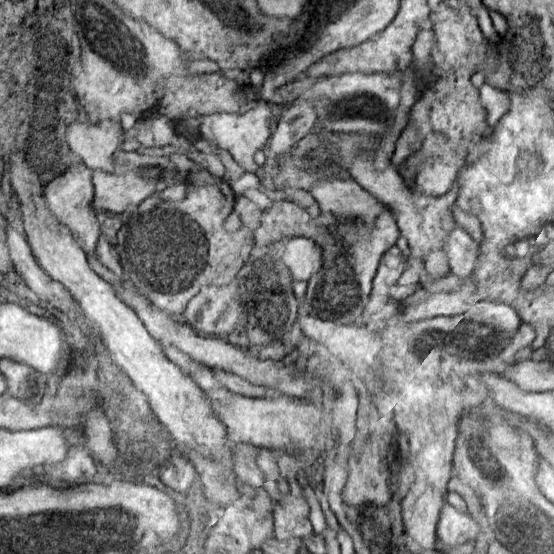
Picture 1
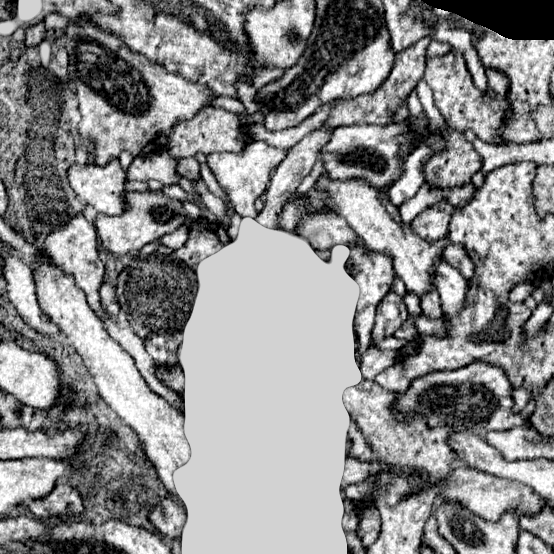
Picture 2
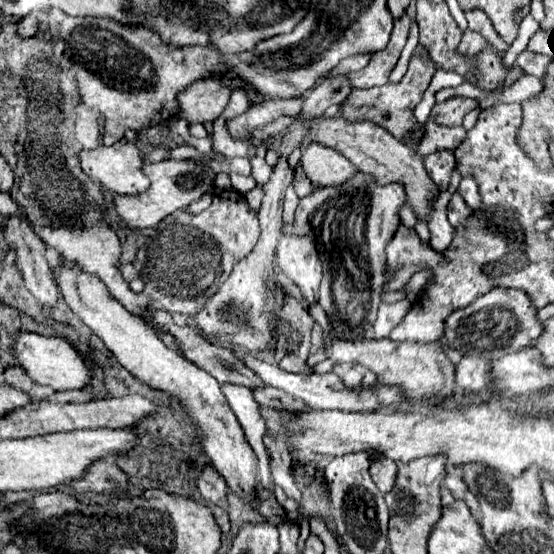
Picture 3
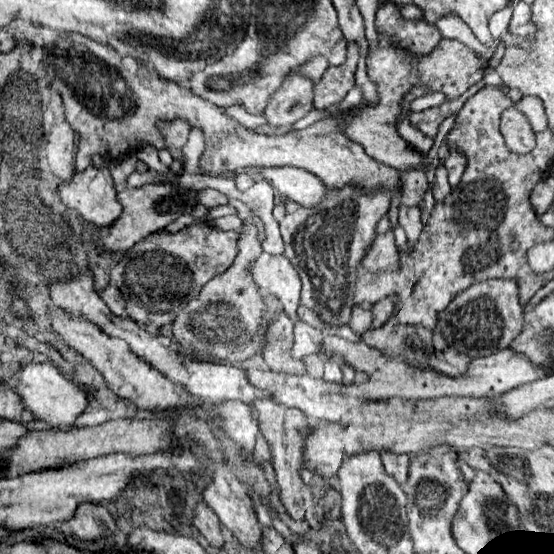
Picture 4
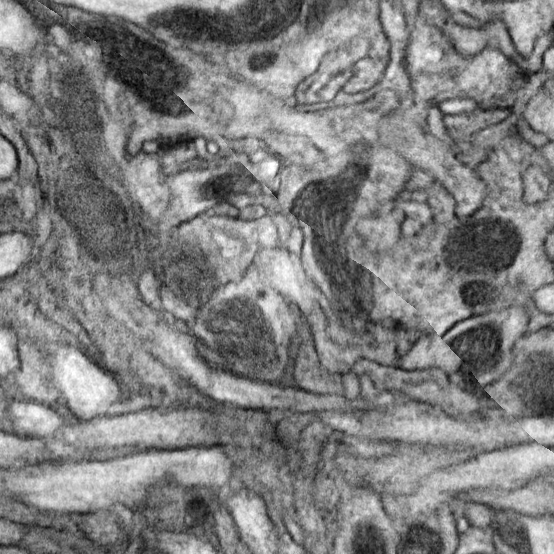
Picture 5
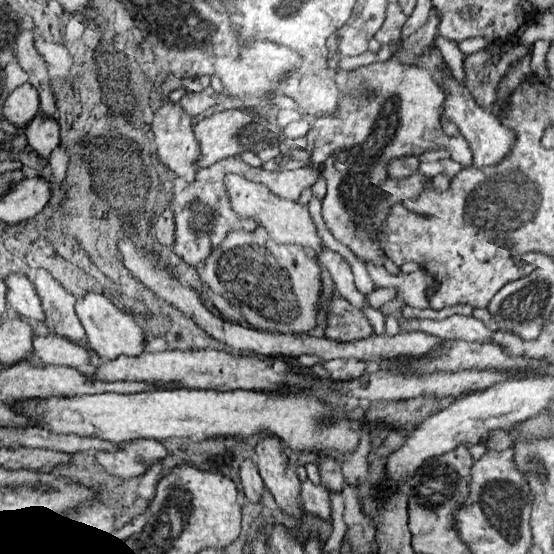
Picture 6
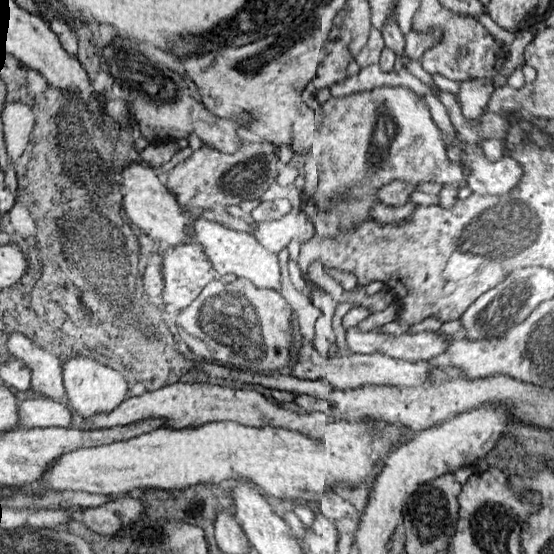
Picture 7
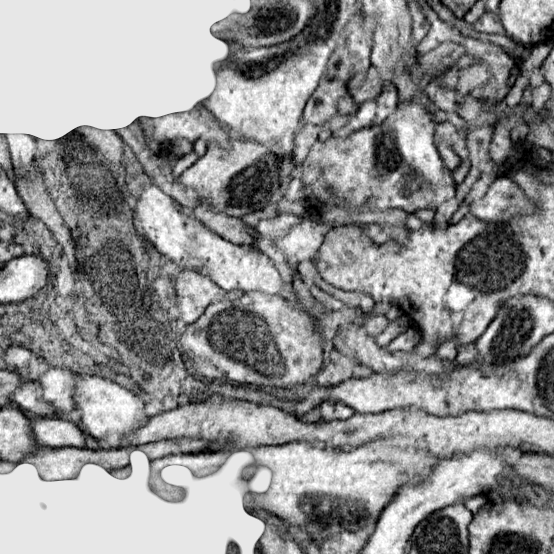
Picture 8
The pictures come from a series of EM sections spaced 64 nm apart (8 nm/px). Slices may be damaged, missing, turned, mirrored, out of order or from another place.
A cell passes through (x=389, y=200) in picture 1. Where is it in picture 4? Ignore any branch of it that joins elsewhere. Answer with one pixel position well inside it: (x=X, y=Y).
(x=110, y=101)

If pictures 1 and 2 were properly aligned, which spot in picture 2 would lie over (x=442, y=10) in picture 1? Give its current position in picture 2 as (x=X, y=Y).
(x=438, y=65)

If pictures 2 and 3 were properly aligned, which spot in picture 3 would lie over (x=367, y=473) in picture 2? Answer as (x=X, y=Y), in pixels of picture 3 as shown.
(x=385, y=428)

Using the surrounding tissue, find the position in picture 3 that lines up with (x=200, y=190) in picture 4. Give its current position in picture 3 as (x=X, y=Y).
(x=231, y=162)

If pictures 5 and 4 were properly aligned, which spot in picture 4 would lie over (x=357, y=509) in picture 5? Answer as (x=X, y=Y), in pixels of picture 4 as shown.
(x=360, y=477)

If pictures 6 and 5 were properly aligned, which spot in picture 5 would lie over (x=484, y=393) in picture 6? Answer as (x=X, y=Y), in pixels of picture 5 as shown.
(x=465, y=463)

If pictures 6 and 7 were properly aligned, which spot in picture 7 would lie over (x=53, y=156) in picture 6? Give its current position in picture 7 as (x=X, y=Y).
(x=11, y=223)

